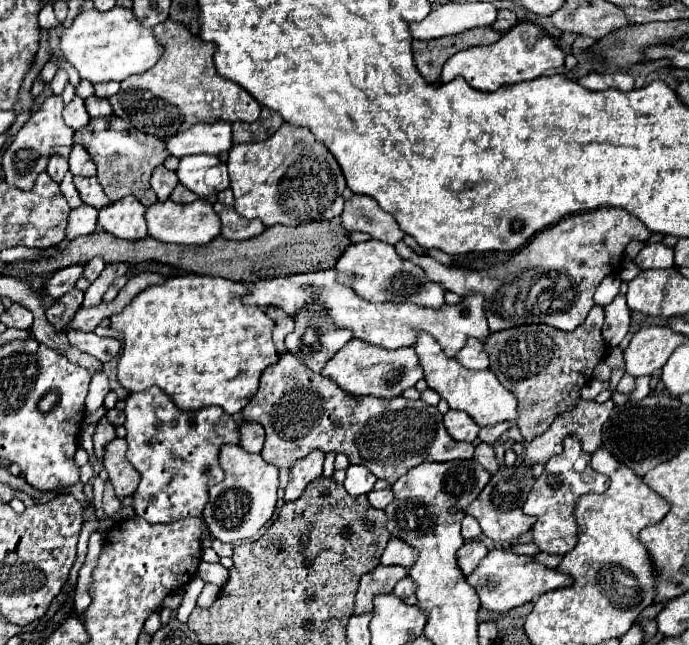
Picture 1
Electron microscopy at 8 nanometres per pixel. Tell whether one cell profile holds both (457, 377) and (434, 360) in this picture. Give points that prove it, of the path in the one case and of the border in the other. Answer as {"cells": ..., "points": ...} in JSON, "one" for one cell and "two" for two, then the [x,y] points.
{"cells":"one","points":[[443,374]]}

